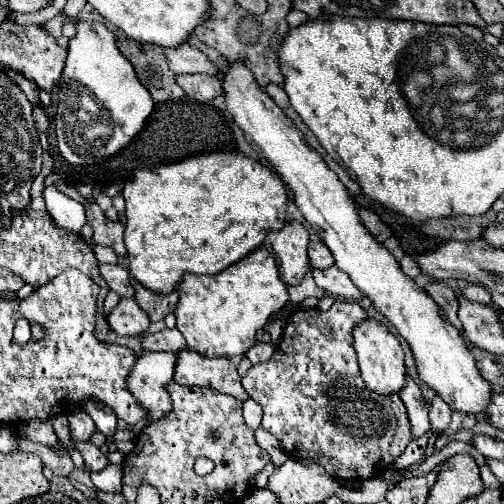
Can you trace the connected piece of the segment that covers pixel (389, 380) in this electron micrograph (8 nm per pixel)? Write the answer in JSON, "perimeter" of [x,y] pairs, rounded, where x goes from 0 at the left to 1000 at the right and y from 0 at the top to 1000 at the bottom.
{"perimeter":[[[730,627],[722,639],[702,647],[698,667],[702,667],[702,690],[710,702],[718,754],[726,758],[726,766],[742,778],[754,778],[754,782],[794,778],[794,770],[802,766],[806,730],[802,730],[802,698],[794,690],[790,671],[738,627]]]}

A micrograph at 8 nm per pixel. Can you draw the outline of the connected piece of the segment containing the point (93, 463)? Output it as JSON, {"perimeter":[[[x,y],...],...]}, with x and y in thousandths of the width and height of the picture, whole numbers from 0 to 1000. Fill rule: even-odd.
{"perimeter":[[[151,881],[151,889],[159,893],[159,901],[167,905],[171,925],[179,929],[179,937],[198,937],[210,929],[214,913],[210,905],[198,897],[198,889],[190,889],[187,881]]]}

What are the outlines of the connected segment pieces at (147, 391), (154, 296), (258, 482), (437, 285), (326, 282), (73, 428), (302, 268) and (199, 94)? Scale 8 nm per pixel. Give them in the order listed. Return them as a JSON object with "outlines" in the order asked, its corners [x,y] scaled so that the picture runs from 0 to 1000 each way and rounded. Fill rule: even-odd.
{"outlines":[[[[282,698],[254,746],[254,770],[294,813],[302,833],[321,829],[341,810],[329,766],[341,758],[345,722],[345,698]]],[[[258,552],[262,571],[270,575],[266,591],[274,599],[274,607],[294,623],[298,635],[325,635],[325,627],[333,619],[345,619],[345,607],[353,603],[353,583],[341,575],[337,583],[313,583],[313,579],[298,579],[294,571],[286,571],[274,556]]],[[[536,917],[536,921],[530,921],[526,929],[506,944],[500,968],[528,970],[532,948],[542,937],[544,925],[540,925],[540,917]]],[[[849,560],[845,567],[841,567],[841,575],[857,587],[857,595],[877,611],[877,619],[881,619],[881,627],[905,647],[905,651],[913,651],[913,635],[909,635],[909,595],[905,595],[905,587],[901,587],[901,579],[897,579],[897,571],[889,571],[881,560]]],[[[667,528],[639,536],[631,548],[623,548],[623,560],[647,579],[663,579],[659,587],[671,587],[671,591],[687,591],[687,595],[702,595],[702,599],[722,591],[722,583],[698,563],[694,548],[683,544],[679,536],[671,536]]],[[[151,813],[135,821],[135,833],[139,833],[139,869],[147,877],[175,877],[183,857],[190,853],[187,833],[167,813]]],[[[575,437],[560,456],[536,460],[528,480],[540,488],[540,504],[548,508],[556,556],[567,567],[595,563],[615,536],[611,456],[595,440]]],[[[361,147],[361,151],[349,151],[349,163],[369,183],[369,190],[389,202],[413,202],[429,190],[440,190],[440,171],[433,151]]]]}

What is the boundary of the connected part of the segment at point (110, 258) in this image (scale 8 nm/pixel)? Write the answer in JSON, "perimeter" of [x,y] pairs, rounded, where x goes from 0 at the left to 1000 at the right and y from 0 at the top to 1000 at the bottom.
{"perimeter":[[[190,488],[190,492],[187,492],[187,504],[190,504],[194,520],[210,520],[210,524],[246,524],[246,520],[250,520],[250,516],[242,516],[226,496],[206,492],[206,488]]]}

